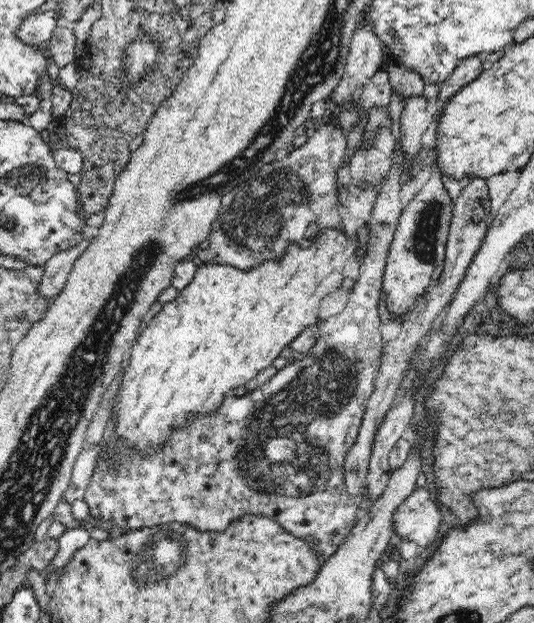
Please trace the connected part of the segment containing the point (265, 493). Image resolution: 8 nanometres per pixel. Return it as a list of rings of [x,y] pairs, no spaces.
[[[400,143],[391,154],[393,164],[382,183],[380,193],[368,222],[367,250],[356,283],[351,288],[345,308],[320,324],[320,336],[315,346],[302,360],[291,360],[283,370],[278,370],[257,390],[243,396],[223,398],[221,406],[211,414],[195,414],[189,422],[173,432],[163,444],[149,444],[147,452],[131,447],[123,438],[97,458],[93,476],[86,488],[84,499],[89,511],[107,527],[109,520],[124,529],[141,529],[167,523],[191,525],[200,531],[223,531],[244,515],[265,515],[275,519],[287,532],[314,543],[319,556],[329,557],[351,528],[355,526],[358,498],[352,497],[345,487],[344,461],[364,417],[365,406],[374,389],[384,346],[379,319],[379,298],[383,272],[397,220],[403,210],[401,205],[401,168],[404,154]]]

